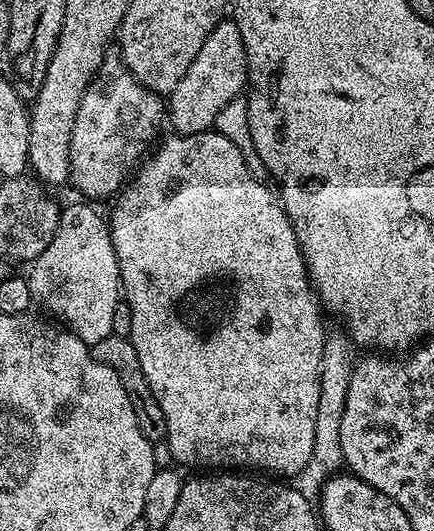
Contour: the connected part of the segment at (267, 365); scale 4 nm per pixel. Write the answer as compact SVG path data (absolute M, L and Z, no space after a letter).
M215 129L193 135L172 133L169 136L160 148L157 146L151 152L152 160L150 155L147 162L131 176L127 186L115 196L112 219L110 215L122 299L130 305L130 338L138 353L138 362L142 364L142 373L146 373L146 385L150 385L158 405L162 405L168 448L177 464L180 462L188 467L196 467L192 469L251 469L272 477L295 477L312 459L314 417L318 417L320 408L320 362L326 338L324 323L320 320L322 308L308 281L308 267L304 263L304 256L300 254L298 237L280 204L277 192L271 186L268 188L267 182L254 178L250 169L246 169L246 161L242 161L242 153L238 153L238 145L234 145L230 137L222 137L222 133Z

